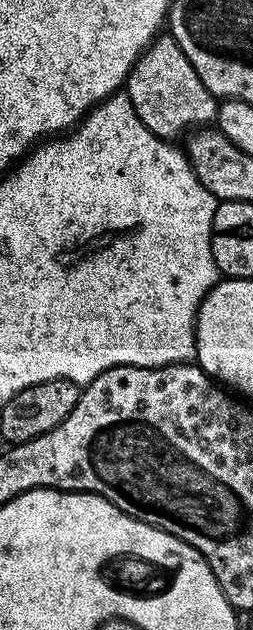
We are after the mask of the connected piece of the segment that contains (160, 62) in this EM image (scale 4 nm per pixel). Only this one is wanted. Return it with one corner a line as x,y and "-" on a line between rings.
171,34
157,36
134,62
126,81
126,94
134,106
134,114
160,140
179,141
180,135
203,129
216,119
218,98
202,86
198,70
190,66
190,58
182,54
182,46
178,46

